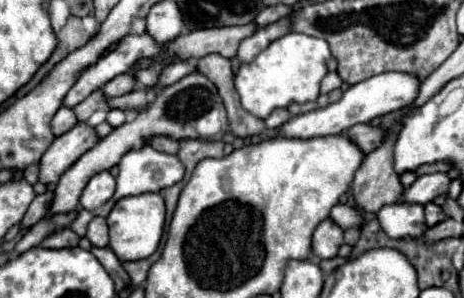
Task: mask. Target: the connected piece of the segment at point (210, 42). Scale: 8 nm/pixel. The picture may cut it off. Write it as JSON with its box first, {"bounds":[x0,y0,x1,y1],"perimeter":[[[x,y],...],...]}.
{"bounds":[167,23,257,59],"perimeter":[[[257,23],[237,25],[237,27],[211,27],[183,33],[167,45],[169,55],[181,59],[201,59],[209,53],[219,53],[227,59],[235,57],[237,47],[243,39],[251,37],[257,31]]]}

